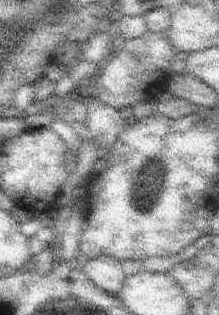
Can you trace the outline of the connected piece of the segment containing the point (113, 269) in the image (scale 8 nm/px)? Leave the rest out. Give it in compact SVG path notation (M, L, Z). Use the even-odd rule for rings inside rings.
M98 256L88 260L86 266L82 266L82 270L86 272L86 276L100 286L102 290L110 292L112 296L118 294L124 288L126 282L126 274L122 268L122 262L112 258L112 256Z

